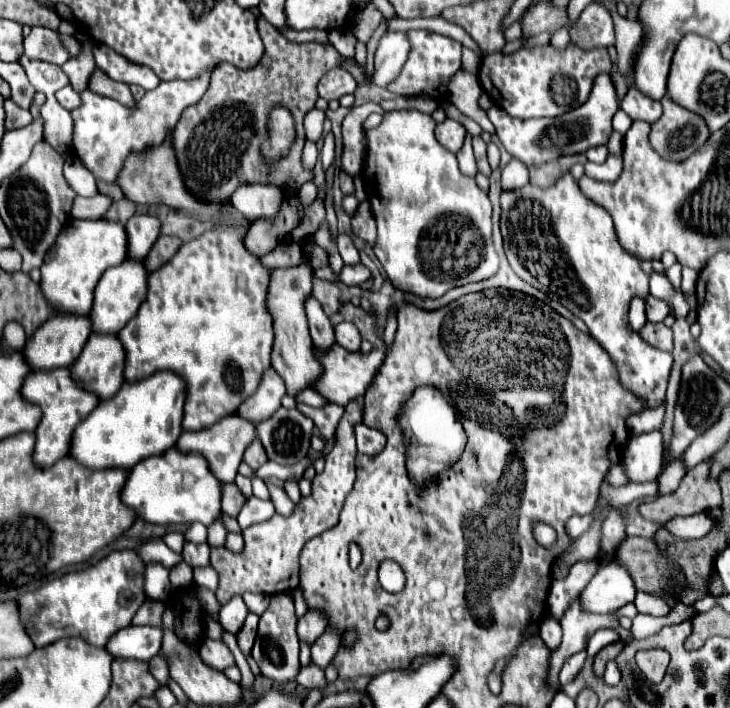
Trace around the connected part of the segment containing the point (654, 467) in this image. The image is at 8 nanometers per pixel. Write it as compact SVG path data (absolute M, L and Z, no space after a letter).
M659 430L629 438L625 450L625 474L629 482L649 482L663 468L663 436Z

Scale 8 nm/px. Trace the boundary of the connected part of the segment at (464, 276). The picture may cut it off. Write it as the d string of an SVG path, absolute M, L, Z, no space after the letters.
M419 110L385 112L383 122L365 132L367 154L361 170L379 230L375 256L397 288L429 298L439 298L455 286L489 278L499 268L499 258L491 242L491 202L479 190L475 178L465 178L459 172L455 154L437 142L435 126L437 122Z

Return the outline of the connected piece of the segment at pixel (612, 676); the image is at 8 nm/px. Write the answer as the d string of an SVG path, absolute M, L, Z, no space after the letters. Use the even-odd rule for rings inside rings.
M609 660L609 662L607 662L607 670L605 670L605 676L603 676L603 680L605 680L605 684L609 684L609 686L615 686L615 684L619 684L619 680L621 680L621 674L619 674L619 670L617 670L617 664L615 664L615 660Z

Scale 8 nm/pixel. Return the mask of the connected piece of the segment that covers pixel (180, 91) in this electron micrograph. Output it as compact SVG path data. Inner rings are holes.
M209 74L195 78L195 80L171 80L171 82L159 82L159 86L143 96L143 104L135 110L129 110L115 102L113 98L95 94L91 88L85 88L81 96L81 106L71 110L73 116L73 140L71 148L77 154L77 158L85 164L85 168L103 182L115 182L119 176L119 170L123 168L123 162L131 150L141 150L151 144L159 144L165 134L175 128L181 112L199 102L199 98L205 94L209 84Z

